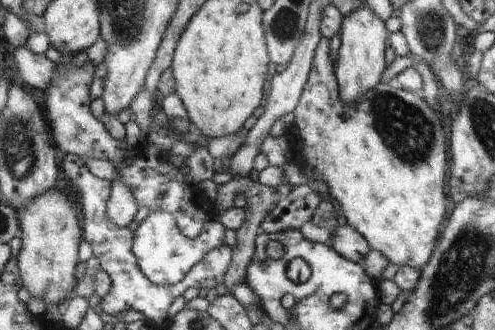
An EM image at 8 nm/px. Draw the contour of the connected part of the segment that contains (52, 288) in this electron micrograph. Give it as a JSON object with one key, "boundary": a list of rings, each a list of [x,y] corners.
{"boundary":[[[55,187],[26,201],[18,211],[18,220],[23,231],[18,255],[22,284],[31,296],[45,301],[46,309],[55,304],[65,306],[65,301],[74,297],[74,287],[77,285],[75,266],[78,263],[79,244],[84,239],[78,209],[62,188]]]}

